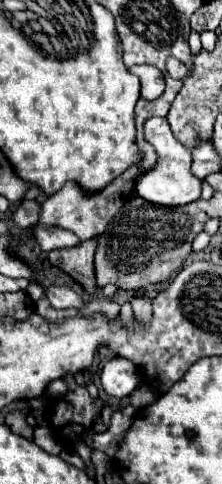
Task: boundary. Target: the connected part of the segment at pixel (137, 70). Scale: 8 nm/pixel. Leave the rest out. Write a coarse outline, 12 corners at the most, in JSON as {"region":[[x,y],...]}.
{"region":[[132,66],[140,78],[142,98],[152,100],[164,92],[164,76],[156,66]]}

